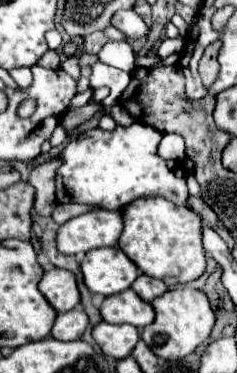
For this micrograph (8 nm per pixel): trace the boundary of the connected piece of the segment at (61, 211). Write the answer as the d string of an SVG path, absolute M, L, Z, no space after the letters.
M68 202L68 204L58 204L56 208L54 208L54 212L52 212L52 218L58 222L58 224L64 224L64 222L68 222L70 218L74 218L74 216L80 216L82 212L90 212L90 210L94 210L94 208L98 208L98 206L88 206L88 204L76 204L76 202Z

